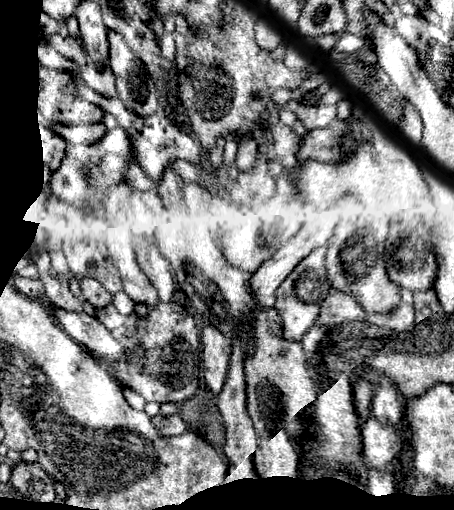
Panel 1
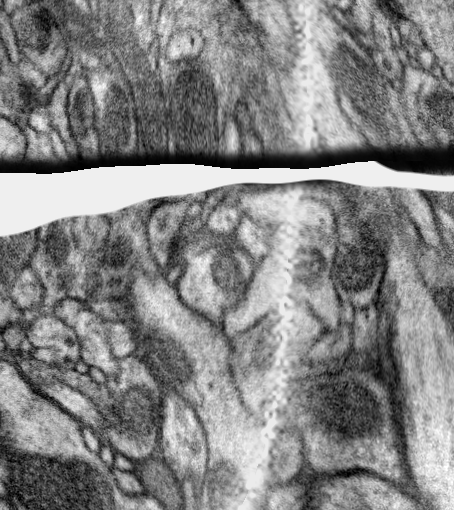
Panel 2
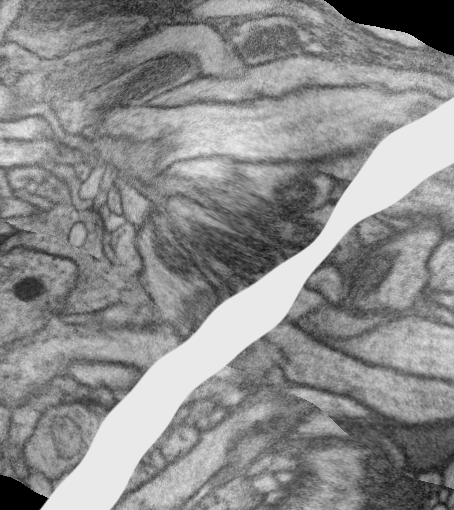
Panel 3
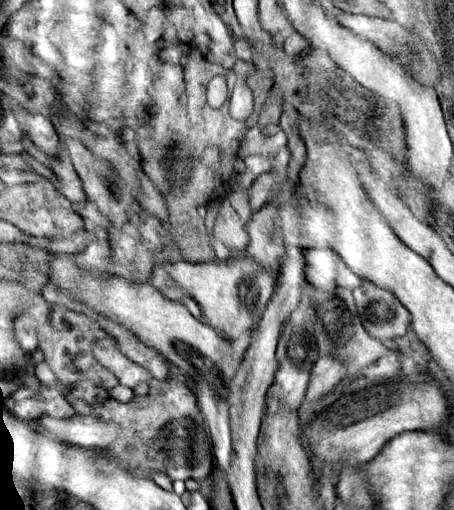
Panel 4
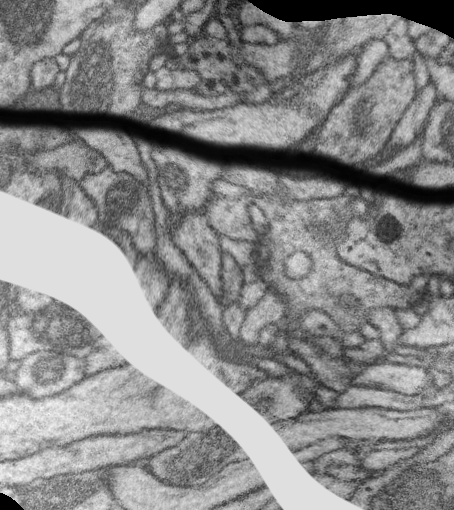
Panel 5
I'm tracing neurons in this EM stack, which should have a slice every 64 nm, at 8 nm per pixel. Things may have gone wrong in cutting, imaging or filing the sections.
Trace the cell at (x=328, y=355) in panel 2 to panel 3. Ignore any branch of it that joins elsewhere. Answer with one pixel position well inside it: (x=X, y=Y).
(x=376, y=232)

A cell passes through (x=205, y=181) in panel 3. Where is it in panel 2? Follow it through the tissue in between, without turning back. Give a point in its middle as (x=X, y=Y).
(x=312, y=214)

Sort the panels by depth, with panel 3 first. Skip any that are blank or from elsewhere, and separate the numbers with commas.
3, 5, 4, 1, 2

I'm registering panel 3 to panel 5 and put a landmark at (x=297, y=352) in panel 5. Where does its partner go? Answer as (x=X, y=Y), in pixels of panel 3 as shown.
(x=67, y=162)

